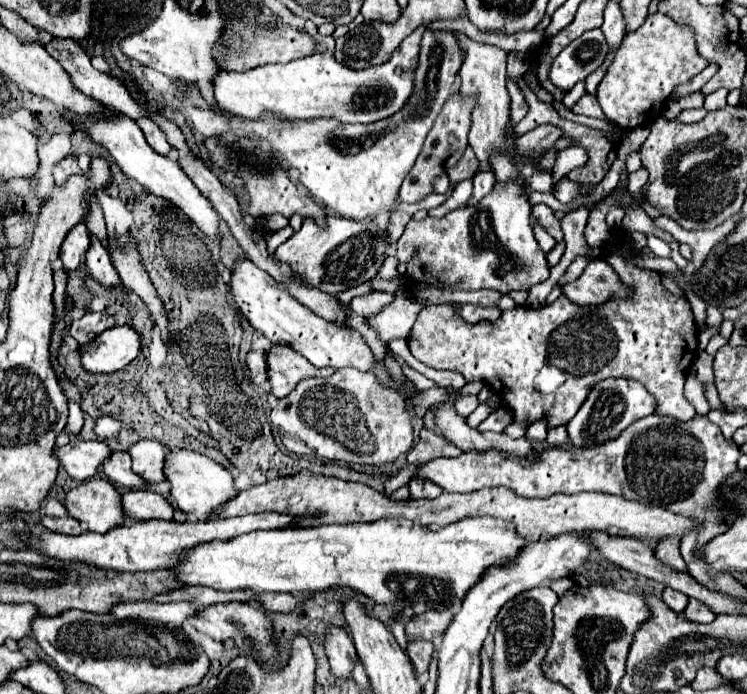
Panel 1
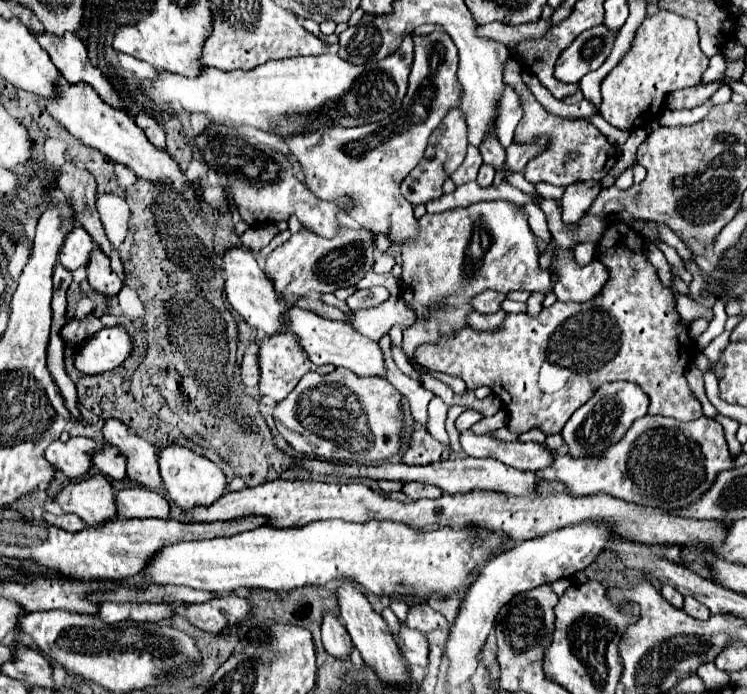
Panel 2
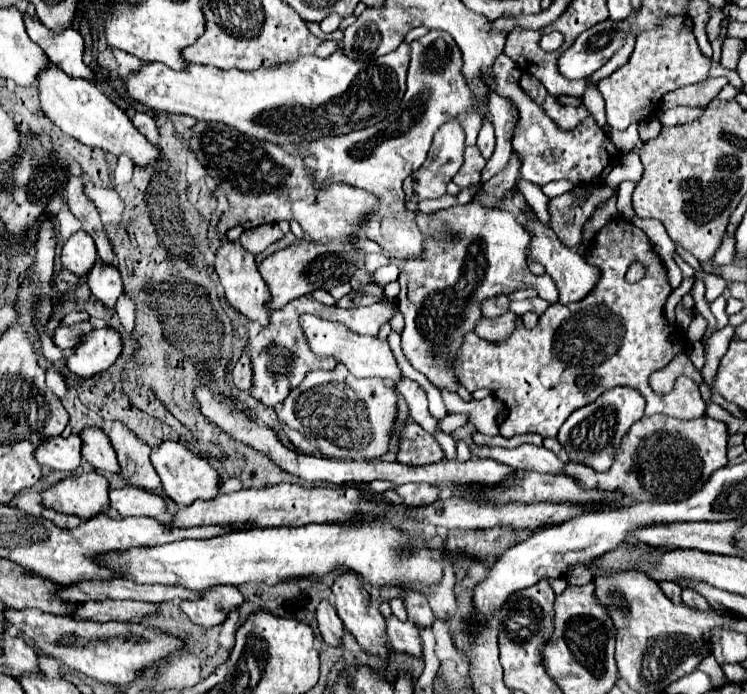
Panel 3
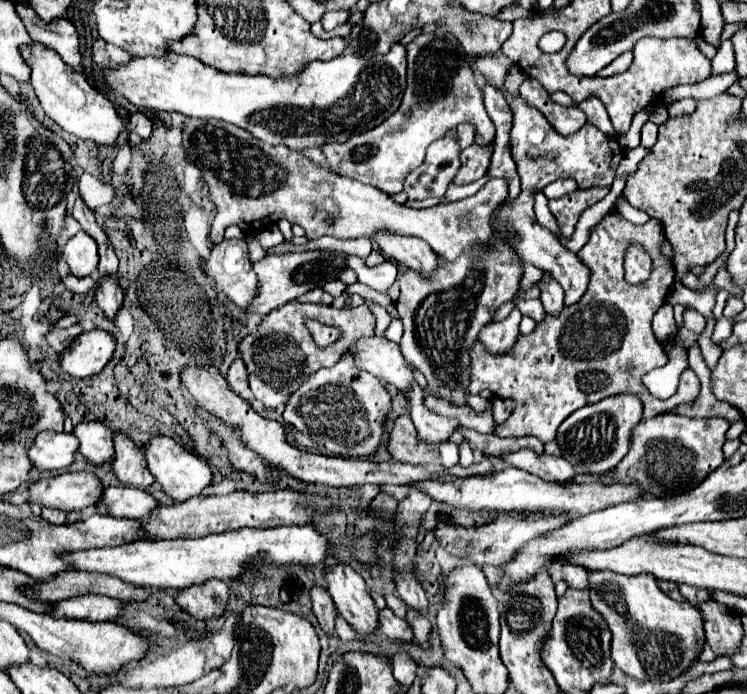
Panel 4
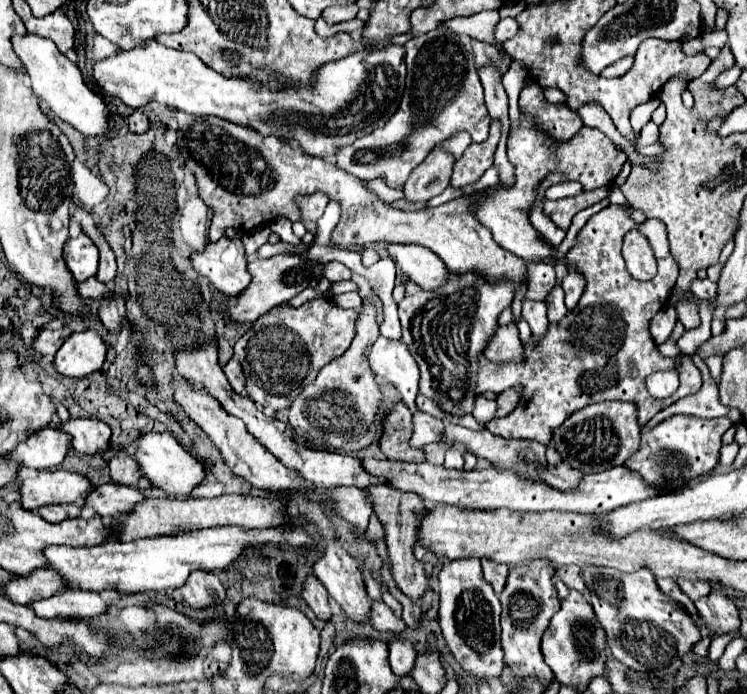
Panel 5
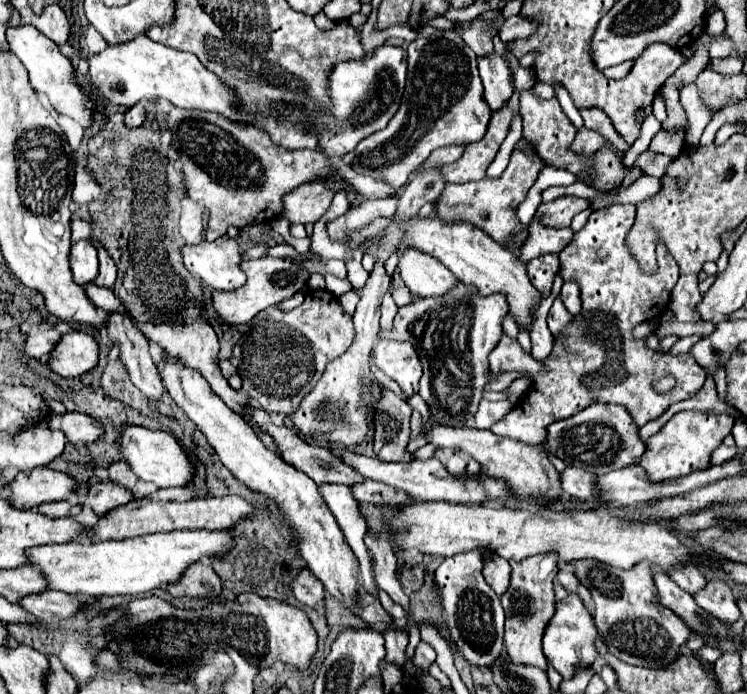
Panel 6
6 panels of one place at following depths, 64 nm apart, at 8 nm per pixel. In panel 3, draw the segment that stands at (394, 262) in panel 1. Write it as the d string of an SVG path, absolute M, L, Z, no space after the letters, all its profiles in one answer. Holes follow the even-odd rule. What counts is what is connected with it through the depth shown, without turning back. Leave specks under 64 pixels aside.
M372 253L366 256L365 267L368 272L374 272L388 263L389 260L382 253Z

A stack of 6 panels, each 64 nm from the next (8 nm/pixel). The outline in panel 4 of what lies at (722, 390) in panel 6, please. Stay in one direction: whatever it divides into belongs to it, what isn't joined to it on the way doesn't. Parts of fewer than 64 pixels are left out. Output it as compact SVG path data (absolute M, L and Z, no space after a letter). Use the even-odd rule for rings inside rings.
M710 318L707 320L705 330L703 331L702 336L700 336L700 340L698 341L704 360L708 368L711 370L715 368L722 354L722 349L716 346L711 340L711 335L715 323L715 318Z

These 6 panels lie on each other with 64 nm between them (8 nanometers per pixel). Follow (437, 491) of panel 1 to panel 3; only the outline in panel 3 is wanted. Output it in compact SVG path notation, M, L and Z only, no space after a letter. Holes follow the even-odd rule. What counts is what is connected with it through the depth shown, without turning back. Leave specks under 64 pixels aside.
M404 484L404 486L398 486L396 492L404 498L404 506L408 510L428 506L438 498L438 492L430 484Z

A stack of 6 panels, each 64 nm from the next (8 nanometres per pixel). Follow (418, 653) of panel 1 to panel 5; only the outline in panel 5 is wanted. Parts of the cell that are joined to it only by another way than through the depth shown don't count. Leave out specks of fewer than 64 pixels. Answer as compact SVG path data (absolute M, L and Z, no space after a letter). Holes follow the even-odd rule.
M382 600L370 602L370 624L380 632L402 632L406 626L400 618L392 614L392 610Z

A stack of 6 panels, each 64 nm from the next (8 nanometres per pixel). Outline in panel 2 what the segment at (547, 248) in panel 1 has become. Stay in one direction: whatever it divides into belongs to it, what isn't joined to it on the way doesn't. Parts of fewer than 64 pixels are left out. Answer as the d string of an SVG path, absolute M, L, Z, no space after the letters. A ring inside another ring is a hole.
M527 203L522 206L526 214L528 210L528 224L539 240L542 240L544 247L547 247L551 240L551 234L548 230L547 220L542 210L535 203Z

